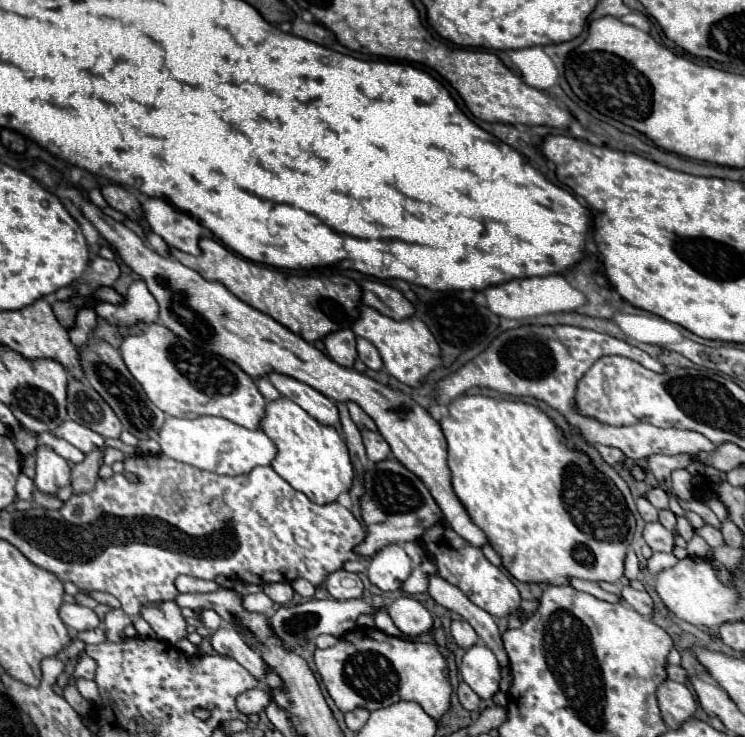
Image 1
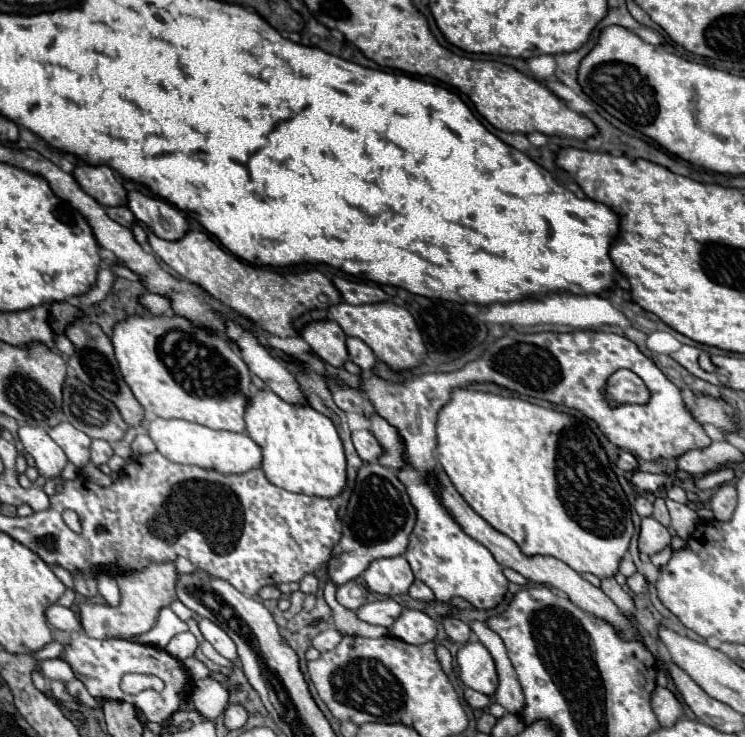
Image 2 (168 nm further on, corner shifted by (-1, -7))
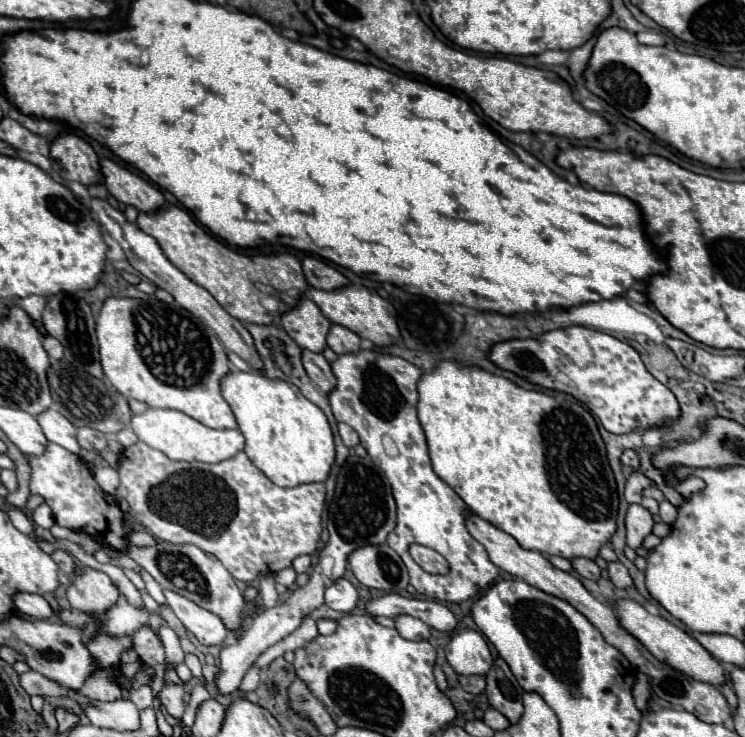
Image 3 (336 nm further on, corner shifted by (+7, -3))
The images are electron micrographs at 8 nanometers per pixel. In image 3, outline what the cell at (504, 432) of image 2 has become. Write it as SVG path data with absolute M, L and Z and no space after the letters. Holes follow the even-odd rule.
M441 360L433 368L433 372L425 372L417 382L417 392L419 392L417 416L419 416L419 422L423 426L425 438L427 438L429 456L431 456L431 462L435 466L433 470L437 472L437 476L443 482L447 482L463 498L463 502L471 508L473 514L477 514L483 520L491 522L493 526L501 528L503 532L513 536L519 542L519 546L523 546L527 550L537 550L541 554L555 554L555 556L563 556L567 560L575 558L575 556L595 558L599 554L599 548L611 540L611 536L615 534L615 516L617 516L617 506L619 506L617 486L615 486L611 466L607 462L605 444L603 444L603 438L597 430L595 418L591 416L591 412L587 408L583 410L583 404L579 404L575 400L571 400L571 402L559 400L555 396L549 396L549 394L537 392L537 390L525 390L503 376L491 374L491 372L477 368L477 366L465 366L457 360Z

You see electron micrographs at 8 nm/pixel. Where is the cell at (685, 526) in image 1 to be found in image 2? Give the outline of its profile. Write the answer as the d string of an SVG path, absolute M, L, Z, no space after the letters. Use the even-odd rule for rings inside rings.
M667 498L667 508L671 514L671 526L677 532L677 536L683 540L689 540L689 536L693 534L693 530L699 524L697 512L693 512L687 504L679 504L679 502L673 502L669 498Z

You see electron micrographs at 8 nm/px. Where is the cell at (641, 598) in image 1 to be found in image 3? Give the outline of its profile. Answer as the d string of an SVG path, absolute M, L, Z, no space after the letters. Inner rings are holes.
M581 556L579 558L573 558L571 560L571 566L583 578L589 578L589 580L599 580L601 578L599 566L593 560L589 560L589 558L581 558Z

